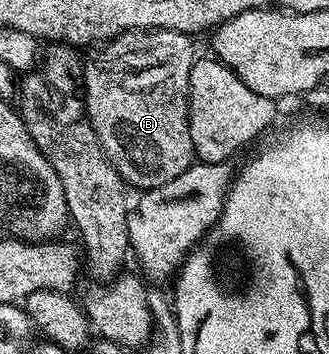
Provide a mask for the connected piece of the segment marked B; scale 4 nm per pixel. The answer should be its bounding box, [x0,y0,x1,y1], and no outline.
[83,29,198,191]

